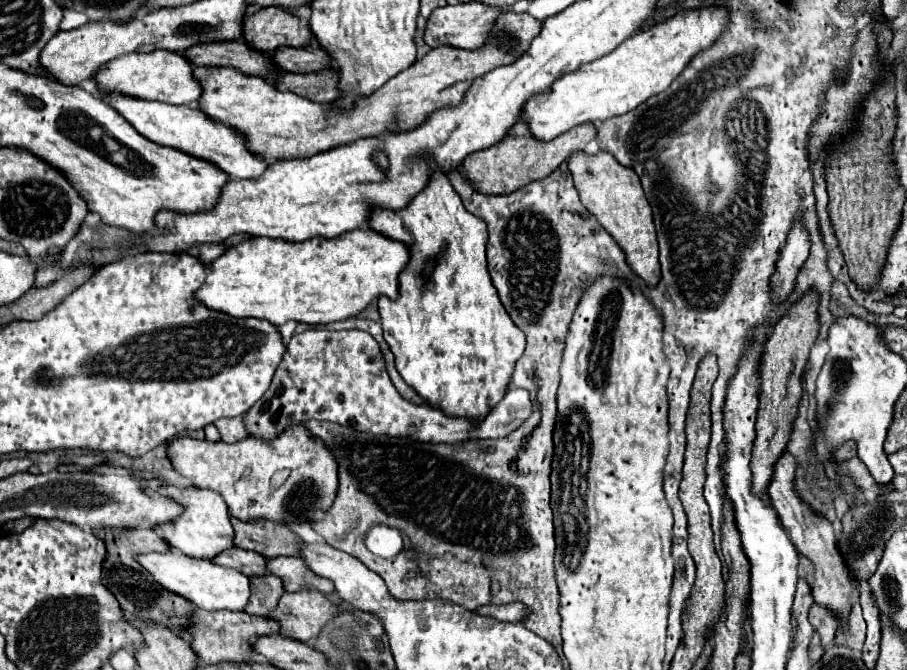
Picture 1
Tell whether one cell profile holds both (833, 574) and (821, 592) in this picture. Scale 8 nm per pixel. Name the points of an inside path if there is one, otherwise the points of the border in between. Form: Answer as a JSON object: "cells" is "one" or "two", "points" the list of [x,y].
{"cells":"one","points":[[830,592]]}

